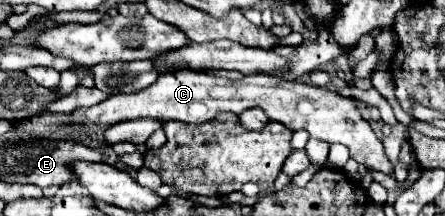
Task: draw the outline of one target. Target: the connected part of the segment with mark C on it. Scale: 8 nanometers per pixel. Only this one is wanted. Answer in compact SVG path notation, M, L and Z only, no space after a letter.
M177 71L161 75L155 85L149 85L139 93L109 95L109 99L101 101L99 105L93 105L89 109L77 109L69 115L43 113L41 117L33 117L31 121L21 121L17 127L25 129L37 139L57 137L59 133L63 133L63 137L69 137L73 131L95 135L127 119L147 117L159 121L179 119L185 123L205 123L215 119L219 113L231 111L239 115L251 107L261 107L271 121L279 121L293 131L307 129L311 137L317 137L327 143L341 143L349 149L351 159L355 159L359 165L365 165L373 171L381 171L385 175L393 175L393 165L383 151L383 143L379 141L371 125L361 117L351 97L341 97L325 87L315 87L301 81L283 81L271 75L247 75L241 79L227 79L195 71Z

